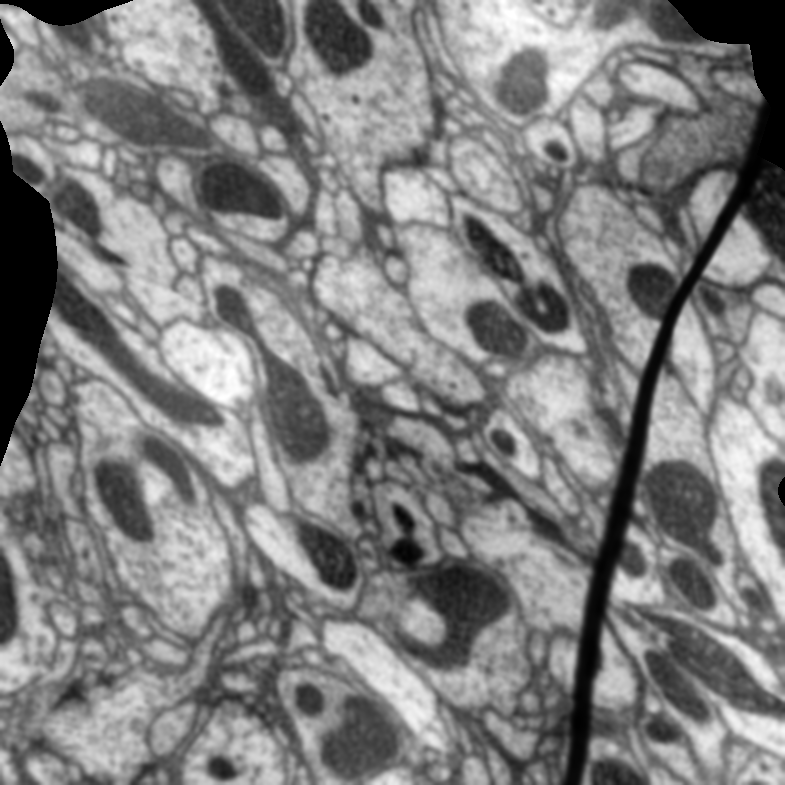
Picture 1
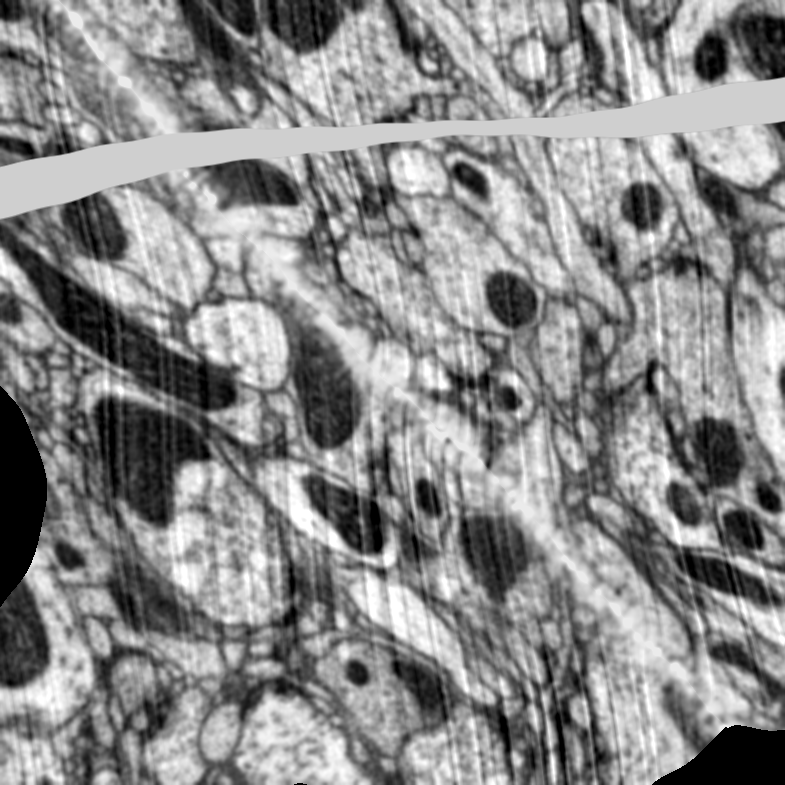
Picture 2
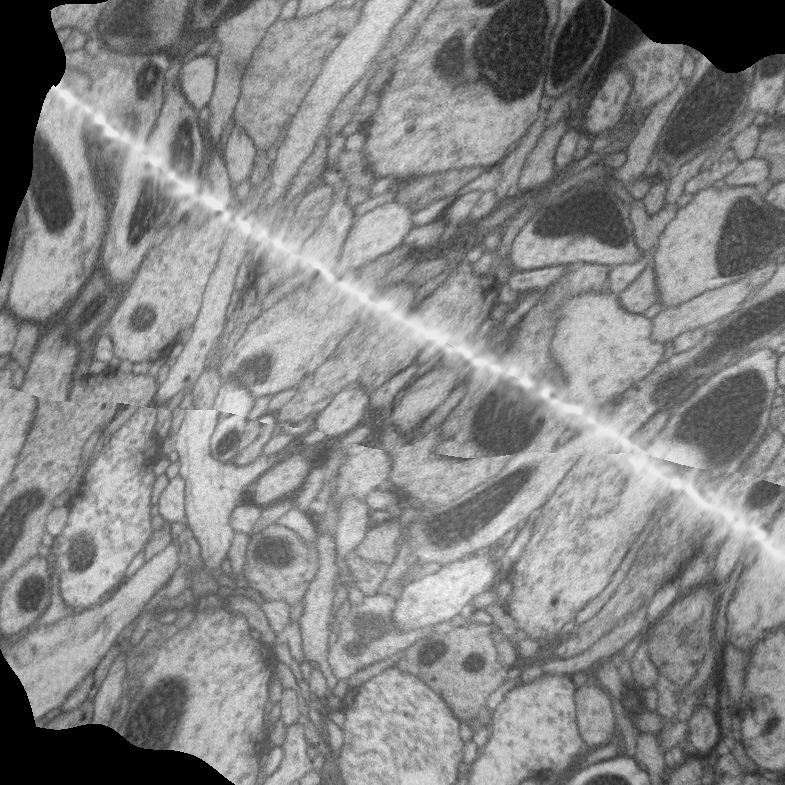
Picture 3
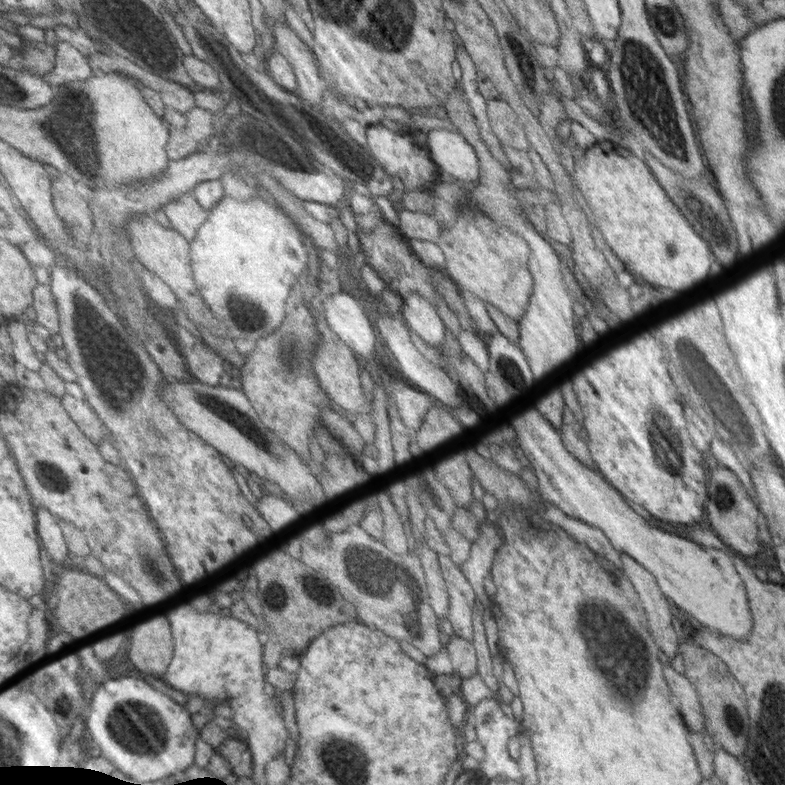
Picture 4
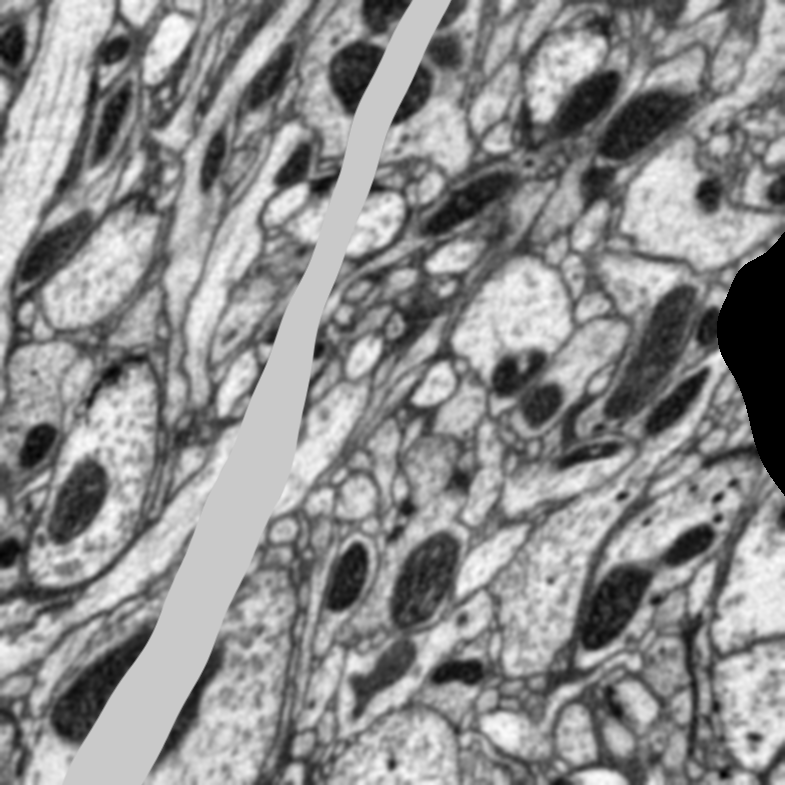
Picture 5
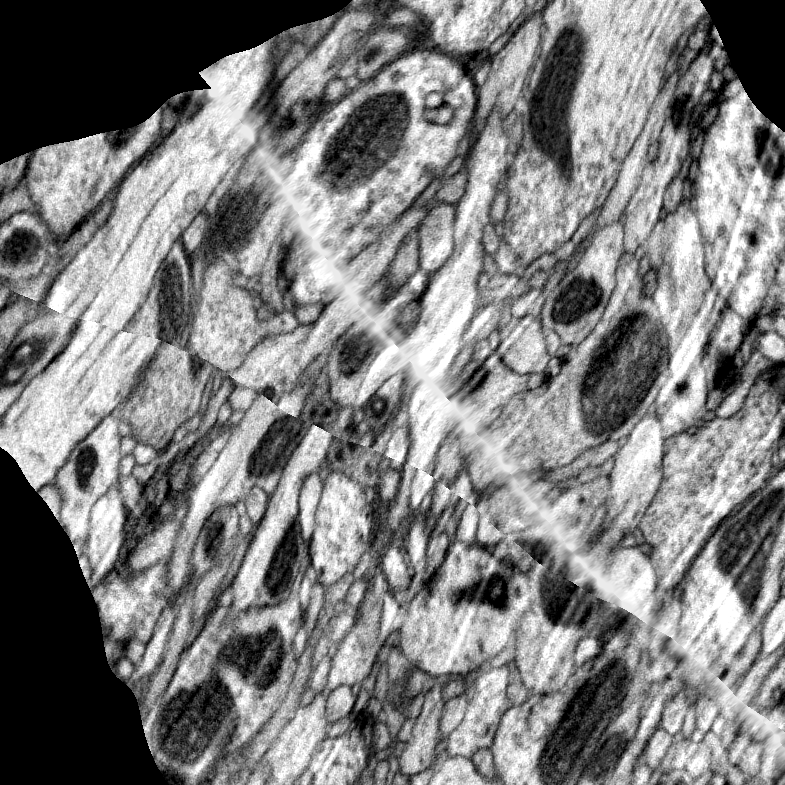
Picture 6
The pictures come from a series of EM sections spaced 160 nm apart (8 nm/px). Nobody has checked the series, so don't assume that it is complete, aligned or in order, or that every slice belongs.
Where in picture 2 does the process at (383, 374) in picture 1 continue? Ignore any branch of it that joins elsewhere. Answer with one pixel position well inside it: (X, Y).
(399, 364)

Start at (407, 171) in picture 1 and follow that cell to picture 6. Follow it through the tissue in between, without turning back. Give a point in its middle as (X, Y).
(310, 488)

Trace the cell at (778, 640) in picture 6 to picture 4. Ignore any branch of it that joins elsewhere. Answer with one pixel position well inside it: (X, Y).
(51, 535)

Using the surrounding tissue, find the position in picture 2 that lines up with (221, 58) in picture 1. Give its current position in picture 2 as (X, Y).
(195, 28)

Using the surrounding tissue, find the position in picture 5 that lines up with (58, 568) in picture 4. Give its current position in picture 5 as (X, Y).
(688, 630)

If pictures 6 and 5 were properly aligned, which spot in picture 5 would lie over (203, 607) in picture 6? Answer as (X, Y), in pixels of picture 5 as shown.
(300, 58)

